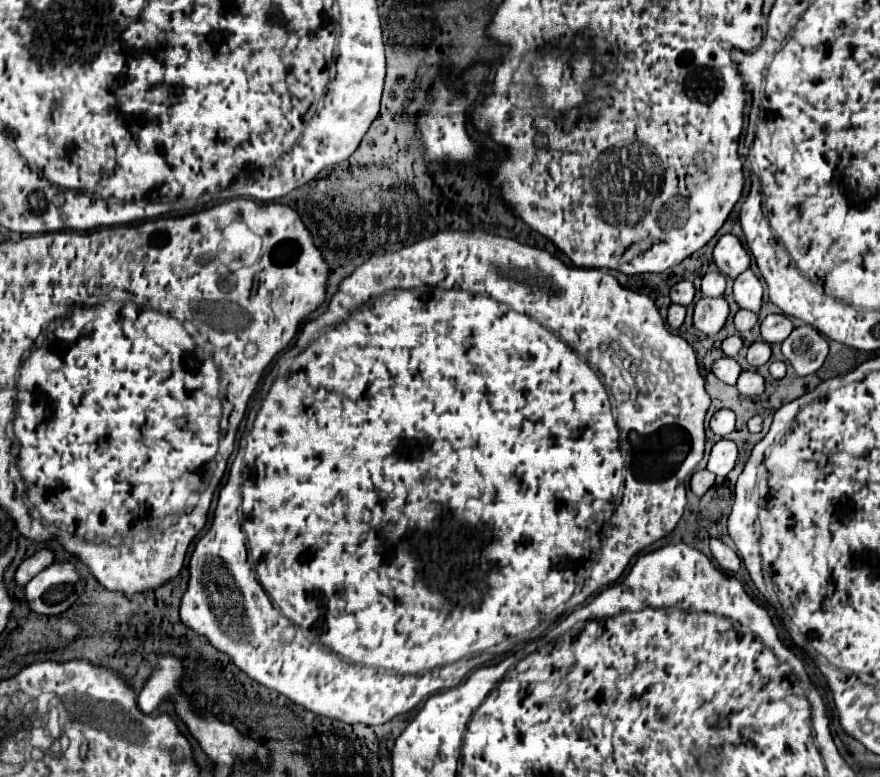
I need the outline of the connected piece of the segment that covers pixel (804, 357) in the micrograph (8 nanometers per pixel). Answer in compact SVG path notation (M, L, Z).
M799 326L781 344L781 350L799 376L809 376L823 366L829 344L813 326Z

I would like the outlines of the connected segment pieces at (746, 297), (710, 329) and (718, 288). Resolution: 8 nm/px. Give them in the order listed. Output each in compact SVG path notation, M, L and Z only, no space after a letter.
M745 270L743 274L739 274L739 278L735 280L735 286L733 286L733 296L741 308L759 312L761 310L761 298L763 298L759 278L751 270Z
M701 298L695 304L693 324L703 334L713 336L723 328L727 316L729 316L729 306L725 298Z
M711 272L703 276L701 282L703 296L723 296L725 294L725 276L721 272Z

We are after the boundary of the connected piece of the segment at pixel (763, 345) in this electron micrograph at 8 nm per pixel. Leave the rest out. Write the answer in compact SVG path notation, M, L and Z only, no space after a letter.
M753 342L753 344L747 348L747 362L749 362L753 368L763 366L769 358L771 358L771 348L769 348L767 342Z

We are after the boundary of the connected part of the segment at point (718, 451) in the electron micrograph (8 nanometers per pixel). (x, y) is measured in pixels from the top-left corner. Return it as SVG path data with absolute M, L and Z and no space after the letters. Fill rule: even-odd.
M727 438L715 442L715 446L713 446L711 454L709 454L707 470L713 472L713 474L719 476L719 478L725 478L725 476L733 470L735 462L737 462L737 454L739 454L739 452L737 452L735 442L731 442L731 440L727 440Z

